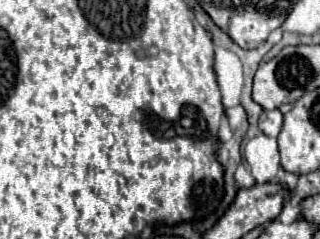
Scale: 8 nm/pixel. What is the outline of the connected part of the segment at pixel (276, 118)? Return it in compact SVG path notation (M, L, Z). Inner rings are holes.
M265 110L259 118L259 128L267 136L277 136L283 126L283 114L279 110Z

